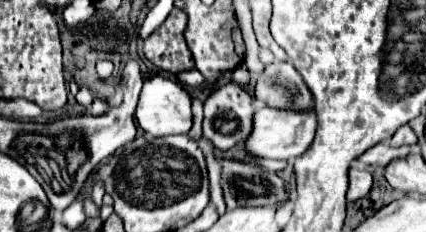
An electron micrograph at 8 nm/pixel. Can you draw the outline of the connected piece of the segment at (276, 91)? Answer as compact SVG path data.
M291 63L267 65L255 81L255 101L289 111L313 109L313 95Z

